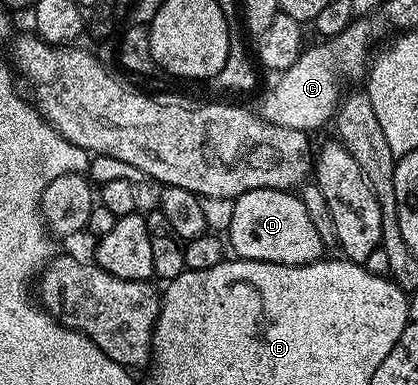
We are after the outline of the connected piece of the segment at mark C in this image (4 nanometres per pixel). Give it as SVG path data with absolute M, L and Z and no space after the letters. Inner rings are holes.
M369 17L354 18L353 23L343 29L343 33L317 41L314 47L306 46L295 65L276 76L277 84L266 93L265 100L261 103L260 118L306 133L313 133L316 127L323 126L328 119L330 122L342 98L341 86L345 79L357 79L360 75L362 78L366 74L374 50L373 38L377 35L371 20Z

